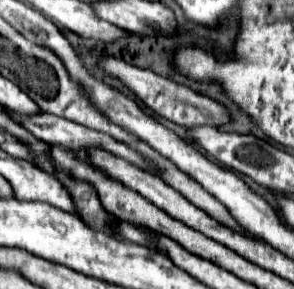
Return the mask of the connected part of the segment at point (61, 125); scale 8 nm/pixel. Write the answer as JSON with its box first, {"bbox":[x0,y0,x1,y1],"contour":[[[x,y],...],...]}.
{"bbox":[18,112,154,174],"contour":[[[40,112],[40,114],[34,114],[34,116],[22,116],[22,118],[18,118],[18,122],[22,124],[22,128],[30,130],[30,134],[34,134],[34,138],[38,138],[46,144],[64,146],[64,148],[70,148],[70,150],[80,150],[82,146],[92,146],[92,144],[94,146],[106,146],[106,150],[126,158],[128,162],[140,166],[146,172],[154,174],[152,166],[142,156],[138,156],[134,150],[130,150],[128,146],[116,142],[114,138],[110,138],[102,132],[90,130],[90,128],[80,126],[76,122],[70,122],[66,118],[58,118],[54,114]]]}

